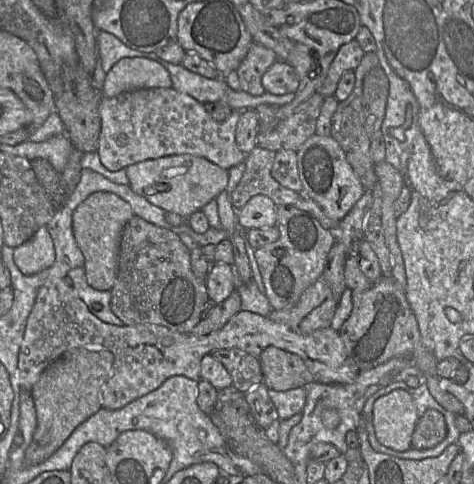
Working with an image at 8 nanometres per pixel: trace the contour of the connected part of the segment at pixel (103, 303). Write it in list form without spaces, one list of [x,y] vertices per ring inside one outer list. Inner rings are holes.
[[[84,267],[73,268],[67,275],[73,282],[73,288],[87,305],[90,313],[104,323],[122,327],[123,322],[111,310],[111,292],[98,291],[87,283]]]

